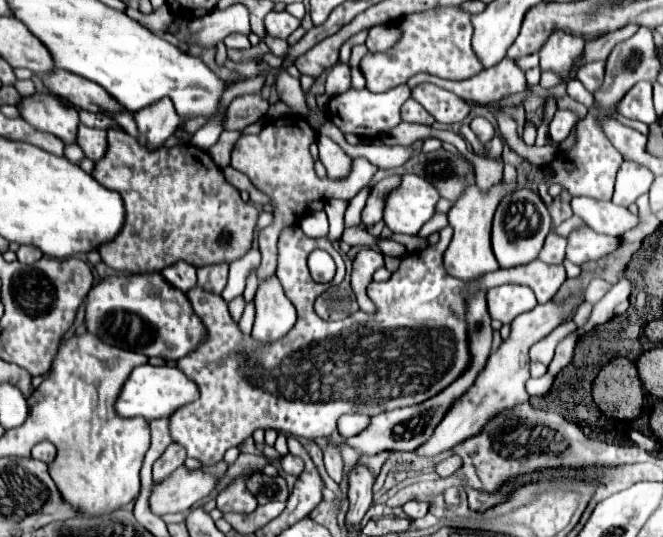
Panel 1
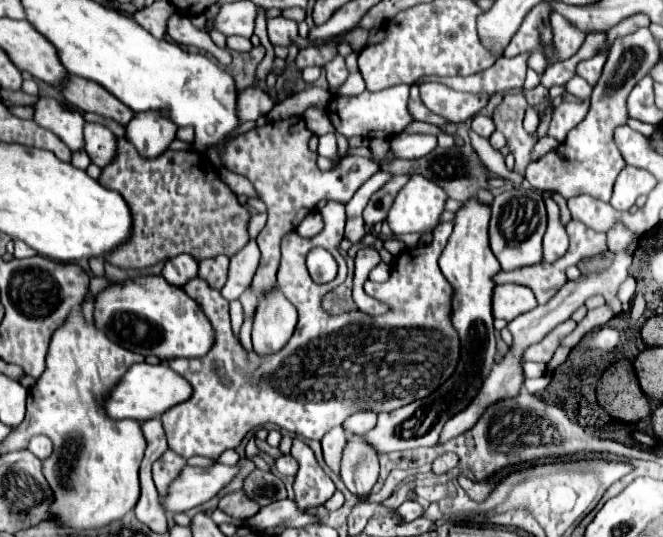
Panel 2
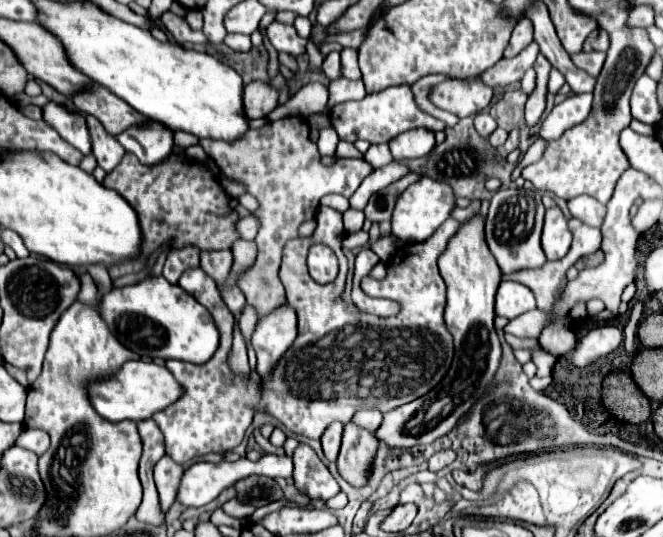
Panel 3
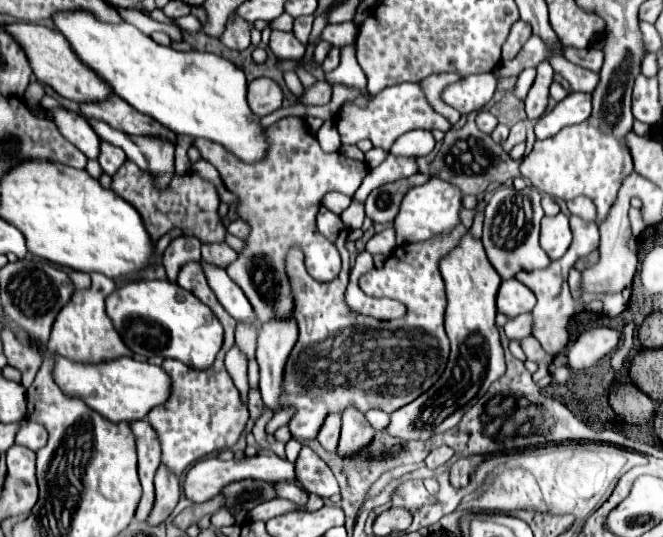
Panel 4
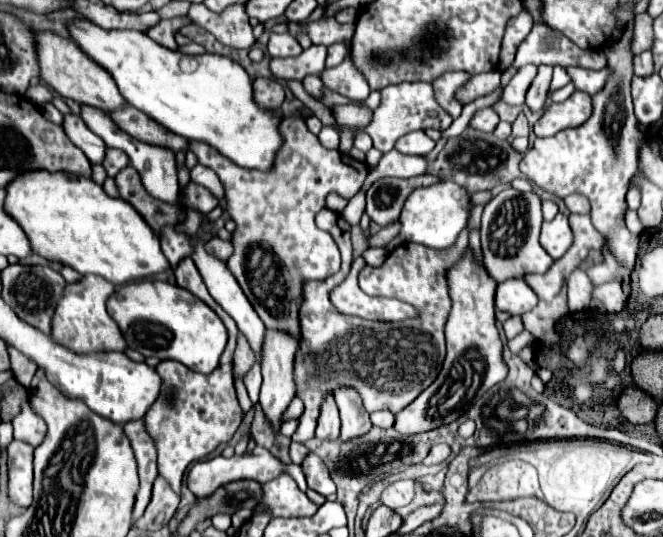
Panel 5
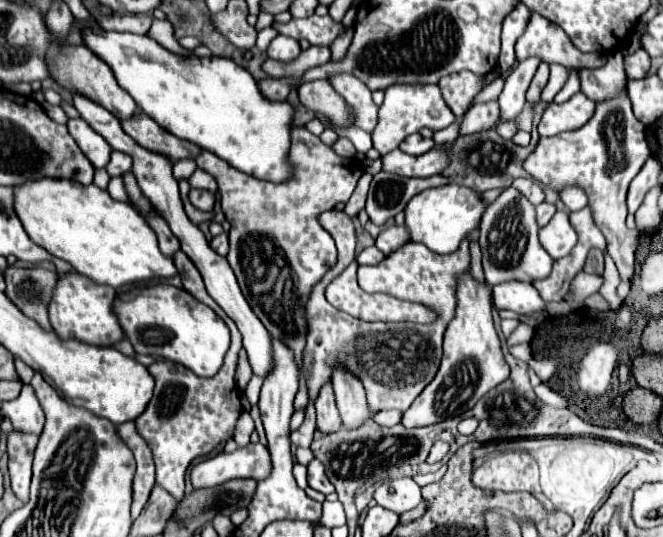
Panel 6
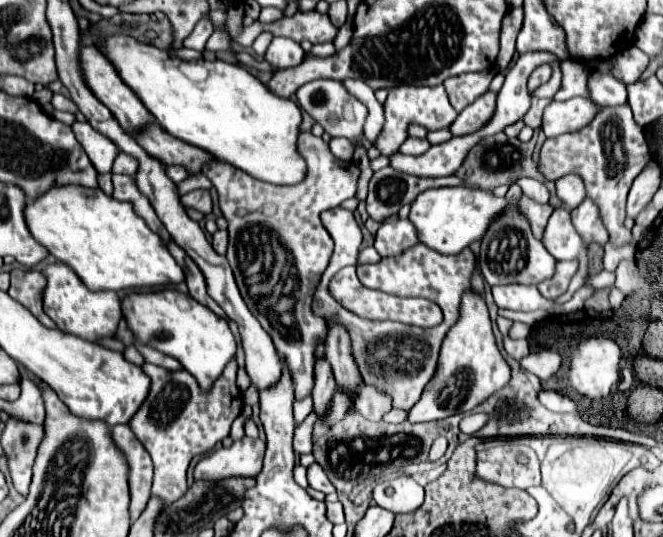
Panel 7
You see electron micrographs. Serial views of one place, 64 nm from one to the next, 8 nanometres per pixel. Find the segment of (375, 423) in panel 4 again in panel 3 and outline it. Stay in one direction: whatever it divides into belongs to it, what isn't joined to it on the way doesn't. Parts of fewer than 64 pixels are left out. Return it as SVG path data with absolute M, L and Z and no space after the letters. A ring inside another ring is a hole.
M360 410L354 414L354 422L372 432L376 432L376 428L380 428L382 418L384 418L382 412L376 412L376 410Z

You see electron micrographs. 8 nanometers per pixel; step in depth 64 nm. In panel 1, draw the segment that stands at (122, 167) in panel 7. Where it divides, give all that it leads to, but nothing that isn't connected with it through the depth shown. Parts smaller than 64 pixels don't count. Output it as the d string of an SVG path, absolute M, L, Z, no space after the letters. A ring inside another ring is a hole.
M82 124L78 130L78 144L84 150L86 158L90 158L92 162L98 162L104 158L104 152L108 150L106 130L98 130Z

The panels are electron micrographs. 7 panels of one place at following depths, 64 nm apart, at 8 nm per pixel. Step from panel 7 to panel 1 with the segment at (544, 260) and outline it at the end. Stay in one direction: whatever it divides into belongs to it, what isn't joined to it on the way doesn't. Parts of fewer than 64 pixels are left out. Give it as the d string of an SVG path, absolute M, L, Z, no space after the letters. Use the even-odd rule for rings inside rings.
M520 188L512 194L506 194L496 208L492 224L492 250L500 268L514 268L536 260L542 250L544 238L550 232L550 226L550 212L534 190Z

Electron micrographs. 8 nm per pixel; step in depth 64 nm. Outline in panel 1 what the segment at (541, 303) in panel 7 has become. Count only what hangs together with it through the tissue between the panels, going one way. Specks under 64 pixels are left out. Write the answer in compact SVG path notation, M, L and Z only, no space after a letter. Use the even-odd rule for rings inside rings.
M496 286L488 290L488 312L494 320L510 324L518 314L536 306L536 296L528 286Z

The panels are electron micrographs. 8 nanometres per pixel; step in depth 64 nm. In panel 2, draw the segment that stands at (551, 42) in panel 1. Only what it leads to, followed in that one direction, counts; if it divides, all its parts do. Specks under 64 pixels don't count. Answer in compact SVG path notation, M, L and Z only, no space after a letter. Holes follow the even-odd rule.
M552 12L550 24L552 24L552 32L554 32L554 48L550 48L550 52L544 52L544 54L546 54L548 62L554 64L554 62L574 56L578 52L578 48L582 46L586 32L576 28L568 18L560 16L558 12Z

